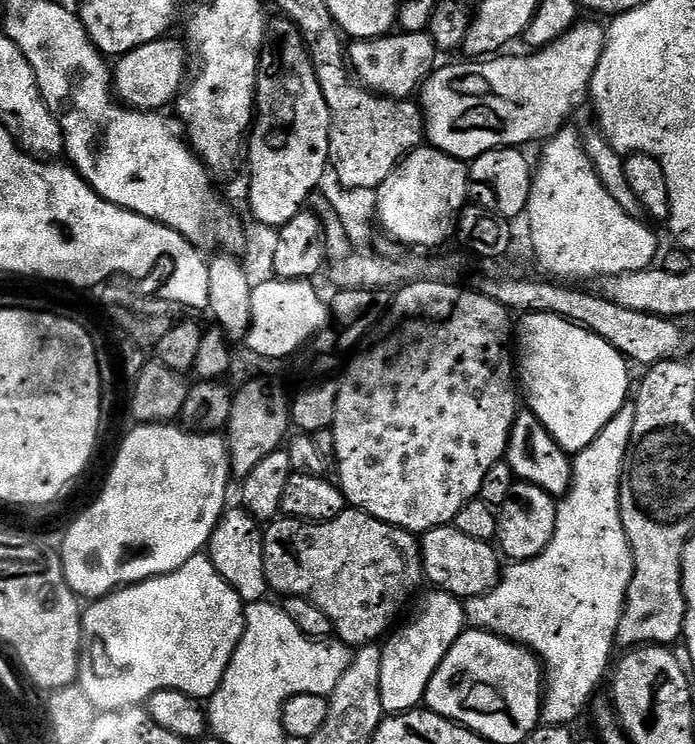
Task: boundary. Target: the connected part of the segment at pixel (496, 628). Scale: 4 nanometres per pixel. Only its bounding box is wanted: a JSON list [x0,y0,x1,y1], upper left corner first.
[464,403,636,725]

